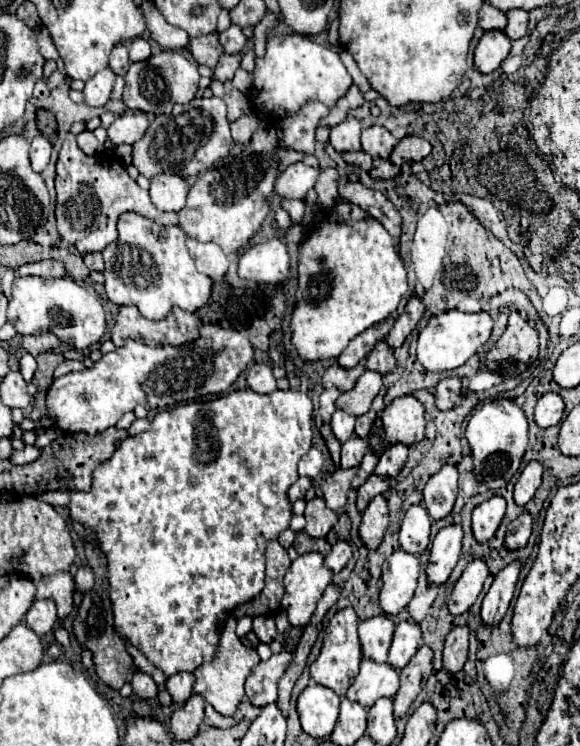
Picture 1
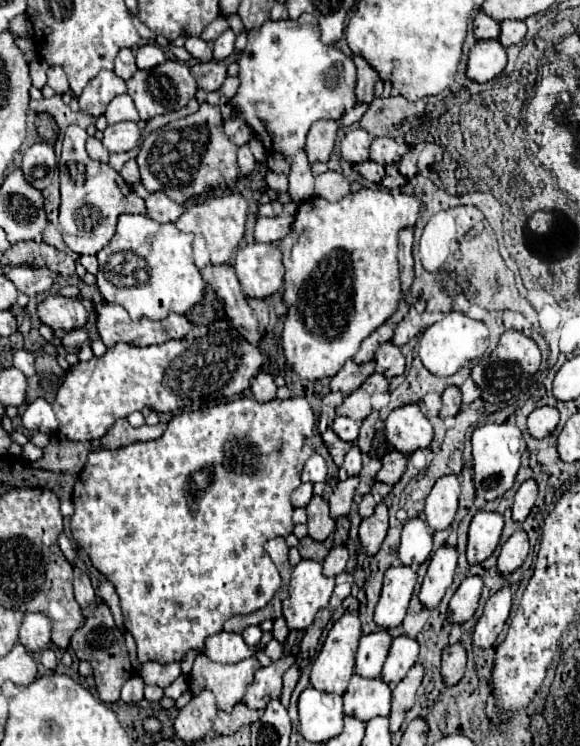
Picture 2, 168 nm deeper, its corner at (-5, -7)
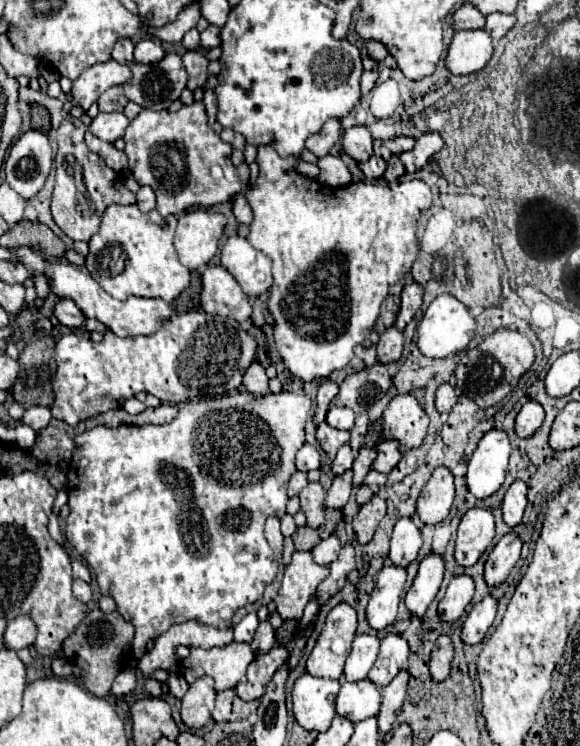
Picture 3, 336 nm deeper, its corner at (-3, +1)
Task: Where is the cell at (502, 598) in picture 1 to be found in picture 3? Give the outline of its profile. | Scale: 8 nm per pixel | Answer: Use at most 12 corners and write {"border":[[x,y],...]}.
{"border":[[496,599],[472,607],[462,625],[462,643],[476,645],[496,617]]}

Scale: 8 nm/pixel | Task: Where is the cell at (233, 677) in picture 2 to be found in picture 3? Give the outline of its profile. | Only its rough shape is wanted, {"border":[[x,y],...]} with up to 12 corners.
{"border":[[248,643],[200,649],[180,661],[188,683],[202,675],[216,691],[246,679],[254,659]]}

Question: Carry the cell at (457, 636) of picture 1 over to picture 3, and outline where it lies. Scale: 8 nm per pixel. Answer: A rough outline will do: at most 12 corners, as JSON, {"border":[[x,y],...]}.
{"border":[[448,635],[436,639],[430,655],[432,681],[450,673],[454,647]]}

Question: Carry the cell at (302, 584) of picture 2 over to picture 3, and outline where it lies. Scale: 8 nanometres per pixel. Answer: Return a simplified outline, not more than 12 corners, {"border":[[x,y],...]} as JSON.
{"border":[[296,551],[276,597],[282,619],[300,619],[328,577],[312,553]]}

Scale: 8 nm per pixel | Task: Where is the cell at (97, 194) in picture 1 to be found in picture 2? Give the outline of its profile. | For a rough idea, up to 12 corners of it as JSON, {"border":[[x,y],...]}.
{"border":[[70,125],[60,169],[60,233],[96,255],[122,213],[146,203],[84,149]]}

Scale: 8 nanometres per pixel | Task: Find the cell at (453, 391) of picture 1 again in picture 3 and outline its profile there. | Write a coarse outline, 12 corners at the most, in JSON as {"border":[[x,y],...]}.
{"border":[[442,383],[436,391],[438,413],[448,413],[458,397]]}

